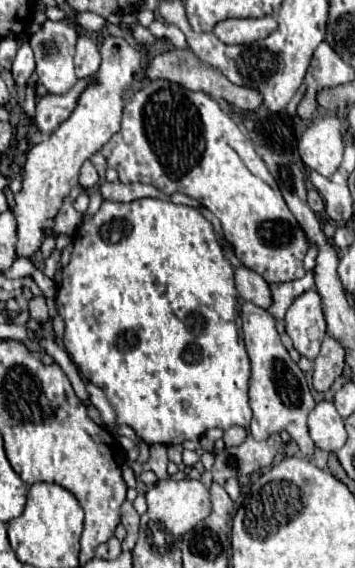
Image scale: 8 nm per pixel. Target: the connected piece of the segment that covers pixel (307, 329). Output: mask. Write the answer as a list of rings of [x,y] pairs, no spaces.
[[[307,291],[293,301],[285,315],[287,335],[293,339],[301,357],[315,359],[321,341],[327,335],[327,323],[323,315],[323,301],[317,291]]]

